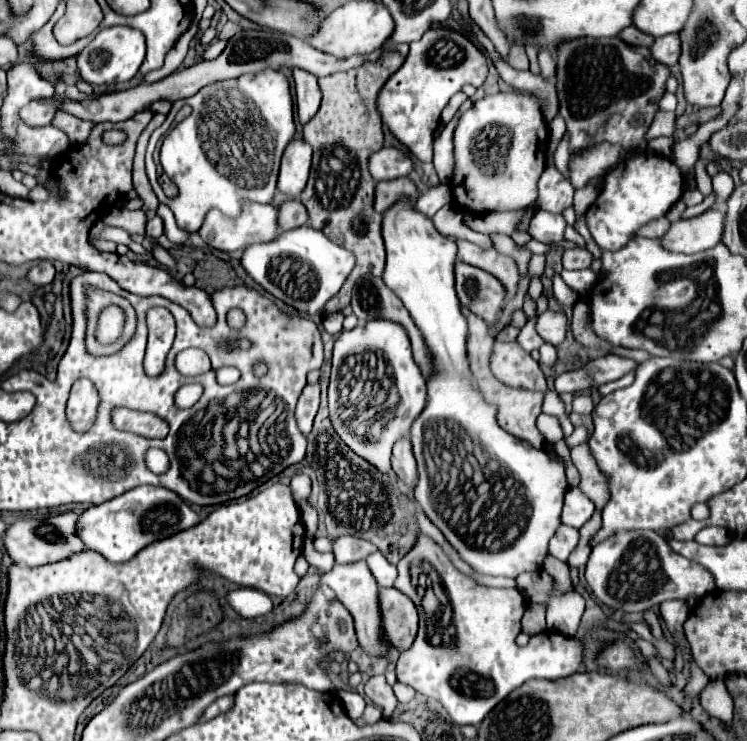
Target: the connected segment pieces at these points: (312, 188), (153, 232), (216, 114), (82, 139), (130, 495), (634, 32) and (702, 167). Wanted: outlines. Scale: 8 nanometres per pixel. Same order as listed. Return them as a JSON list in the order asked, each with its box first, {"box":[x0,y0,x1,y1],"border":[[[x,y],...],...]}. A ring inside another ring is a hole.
[{"box":[302,51,404,313],"border":[[[390,51],[376,63],[362,65],[356,71],[332,73],[318,79],[318,85],[322,89],[322,105],[304,127],[306,143],[312,145],[314,157],[308,185],[302,191],[302,203],[308,209],[308,223],[312,227],[320,229],[330,241],[350,249],[356,255],[354,271],[346,279],[346,285],[342,285],[340,293],[326,303],[324,313],[334,313],[346,307],[350,303],[350,293],[356,279],[360,279],[364,273],[380,277],[384,269],[386,253],[382,239],[382,215],[374,211],[376,181],[374,177],[370,177],[368,161],[384,145],[382,119],[378,109],[374,109],[378,93],[386,79],[390,79],[402,67],[402,63],[404,57],[398,51]],[[388,55],[396,57],[388,59]]]},{"box":[146,215,164,239],"border":[[[156,215],[156,217],[152,217],[152,219],[146,223],[146,235],[158,239],[162,233],[164,233],[164,225],[162,225],[162,219]]]},{"box":[160,69,296,233],"border":[[[266,69],[258,75],[242,75],[202,87],[194,97],[176,101],[172,111],[178,111],[182,105],[192,105],[192,115],[166,131],[160,149],[160,163],[180,189],[176,199],[162,195],[176,223],[196,233],[210,209],[218,209],[226,217],[238,217],[242,199],[270,203],[282,153],[296,135],[288,79],[280,71]]]},{"box":[52,111,96,145],"border":[[[60,111],[60,113],[54,117],[52,125],[64,129],[64,131],[70,135],[70,141],[72,141],[74,145],[84,145],[84,143],[86,143],[86,137],[90,137],[90,129],[94,129],[96,123],[92,123],[92,121],[82,121],[82,119],[78,119],[78,117],[70,115],[70,113]]]},{"box":[78,487,200,563],"border":[[[136,487],[106,503],[86,509],[78,519],[78,535],[88,545],[88,549],[100,553],[110,563],[126,563],[136,557],[144,547],[176,535],[184,529],[200,523],[200,515],[192,511],[182,497],[164,487]]]},{"box":[620,25,654,47],"border":[[[634,25],[626,27],[626,29],[620,33],[620,39],[624,39],[624,41],[630,43],[630,45],[642,45],[642,47],[650,47],[650,45],[654,43],[654,39],[652,39],[650,35],[638,31],[638,27],[634,27]]]},{"box":[696,159,712,195],"border":[[[699,159],[696,163],[696,183],[698,183],[698,189],[702,189],[704,195],[708,195],[712,191],[712,179],[706,173],[706,165],[708,165],[706,159]]]}]

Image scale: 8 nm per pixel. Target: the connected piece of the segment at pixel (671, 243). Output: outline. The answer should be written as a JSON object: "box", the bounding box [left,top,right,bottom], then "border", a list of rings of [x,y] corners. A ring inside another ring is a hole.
{"box":[662,209,726,253],"border":[[[708,209],[698,217],[676,221],[662,237],[662,245],[676,253],[700,253],[722,241],[726,213]]]}

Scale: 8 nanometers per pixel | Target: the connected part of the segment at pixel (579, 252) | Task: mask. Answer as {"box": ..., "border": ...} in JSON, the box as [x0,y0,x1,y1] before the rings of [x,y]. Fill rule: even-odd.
{"box":[562,247,592,269],"border":[[[582,247],[566,249],[562,255],[564,269],[584,269],[584,267],[590,267],[590,261],[592,261],[590,251],[582,249]]]}

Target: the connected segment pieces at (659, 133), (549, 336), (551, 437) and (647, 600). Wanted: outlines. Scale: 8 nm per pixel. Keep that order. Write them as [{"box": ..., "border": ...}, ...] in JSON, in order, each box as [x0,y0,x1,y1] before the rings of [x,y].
[{"box":[646,111,676,141],"border":[[[658,111],[654,123],[650,125],[650,131],[646,133],[646,139],[650,141],[654,137],[672,137],[674,131],[676,131],[676,115]]]},{"box":[536,311,566,345],"border":[[[544,311],[536,321],[536,333],[552,345],[558,345],[566,335],[566,315],[560,311]]]},{"box":[538,413,562,445],"border":[[[542,413],[538,417],[538,429],[546,437],[546,441],[552,443],[552,445],[556,445],[558,441],[562,441],[562,429],[560,429],[560,423],[558,423],[556,417],[550,417],[550,415]]]},{"box":[586,531,714,611],"border":[[[624,531],[614,533],[596,547],[586,563],[586,581],[592,593],[614,609],[648,611],[670,599],[702,599],[708,591],[714,591],[714,579],[702,565],[692,563],[674,553],[664,537],[656,531]]]}]

